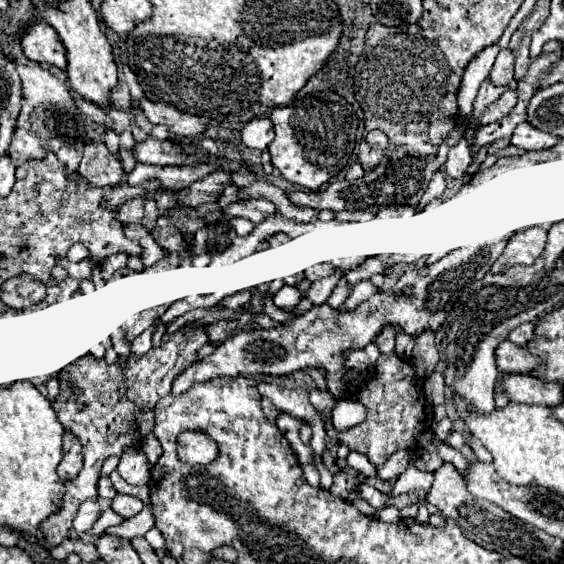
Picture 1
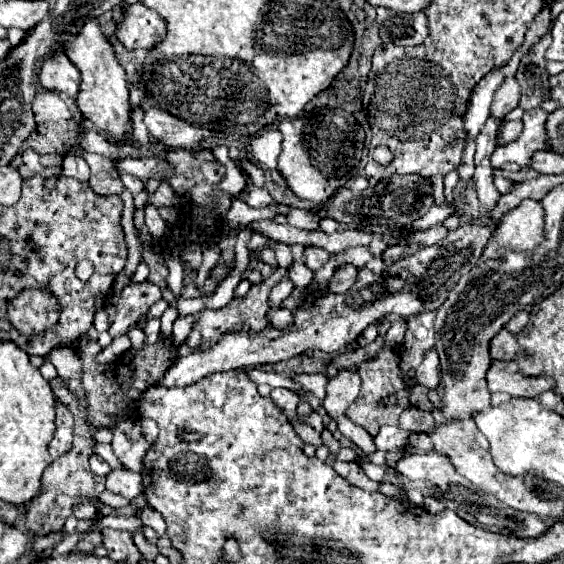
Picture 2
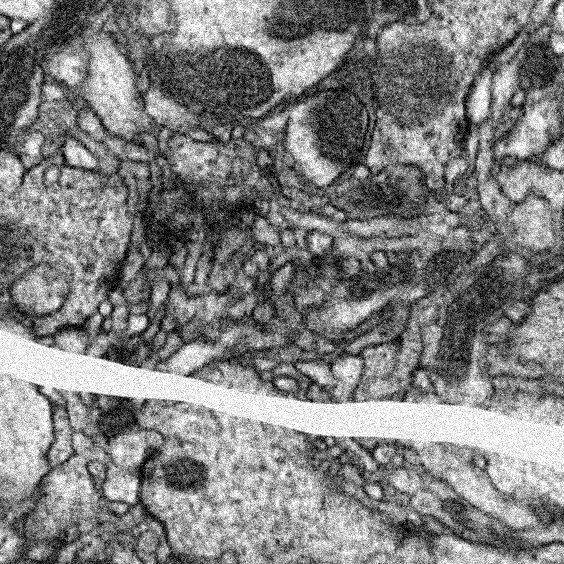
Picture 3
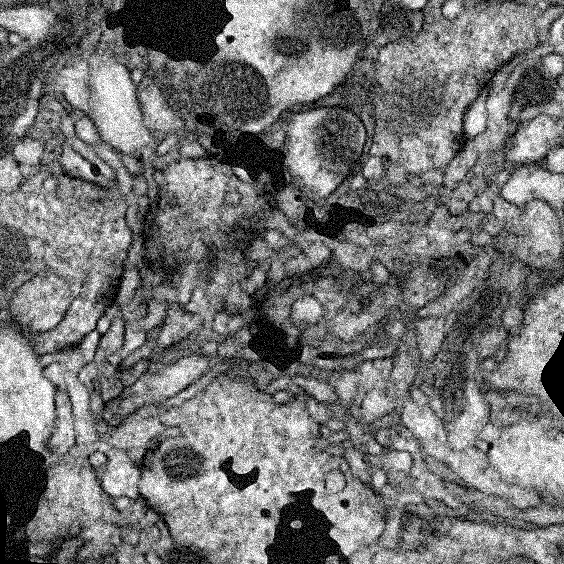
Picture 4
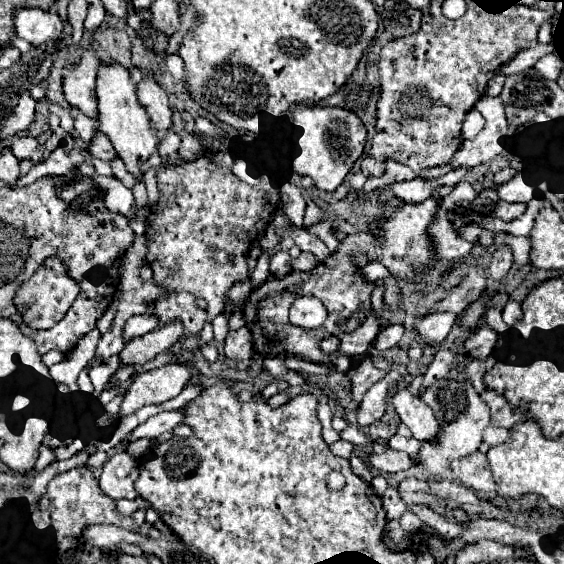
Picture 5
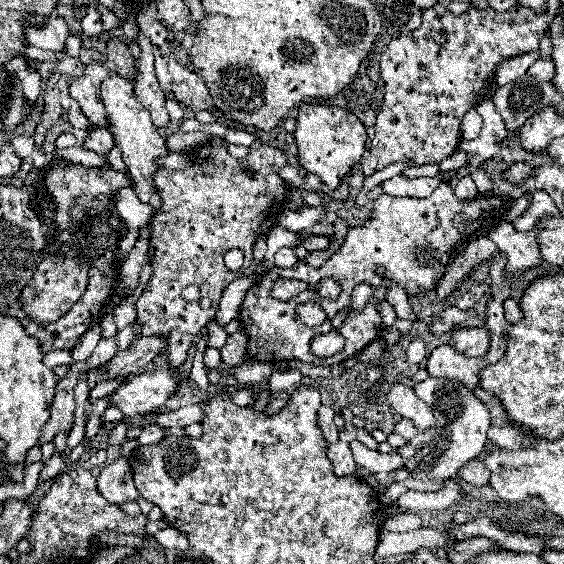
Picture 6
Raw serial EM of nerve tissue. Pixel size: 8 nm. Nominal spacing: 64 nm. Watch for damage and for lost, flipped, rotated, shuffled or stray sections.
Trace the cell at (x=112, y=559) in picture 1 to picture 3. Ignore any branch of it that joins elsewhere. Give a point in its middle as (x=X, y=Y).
(x=125, y=561)

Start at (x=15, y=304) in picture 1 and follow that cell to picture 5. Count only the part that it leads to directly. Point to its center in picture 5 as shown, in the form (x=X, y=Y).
(x=43, y=300)

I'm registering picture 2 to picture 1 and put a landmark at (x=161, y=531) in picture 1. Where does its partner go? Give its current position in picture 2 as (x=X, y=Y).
(x=155, y=513)

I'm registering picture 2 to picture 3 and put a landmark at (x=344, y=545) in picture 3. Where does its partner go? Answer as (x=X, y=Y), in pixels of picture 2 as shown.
(x=347, y=530)

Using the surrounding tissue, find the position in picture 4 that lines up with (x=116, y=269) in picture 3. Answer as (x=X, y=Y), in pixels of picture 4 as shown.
(x=113, y=285)

